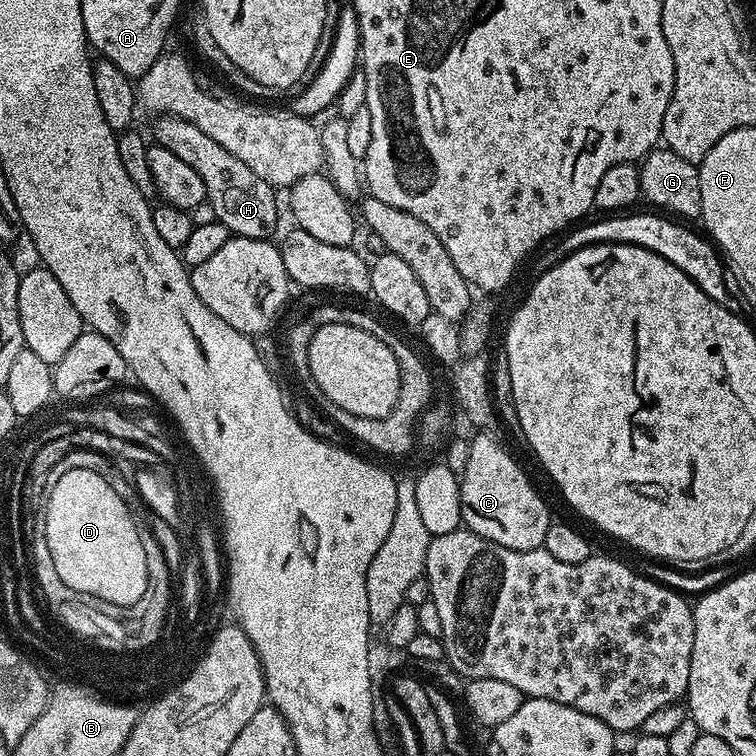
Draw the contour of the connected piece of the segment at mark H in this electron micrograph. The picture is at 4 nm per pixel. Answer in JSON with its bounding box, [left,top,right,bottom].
[151,115,280,240]

